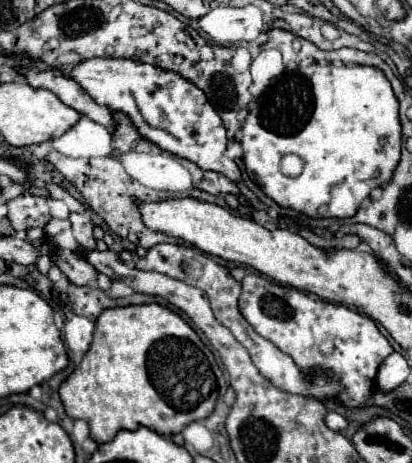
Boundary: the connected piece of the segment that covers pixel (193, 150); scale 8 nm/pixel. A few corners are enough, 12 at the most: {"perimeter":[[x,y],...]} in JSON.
{"perimeter":[[83,60],[67,76],[139,134],[243,182],[221,118],[153,64]]}

